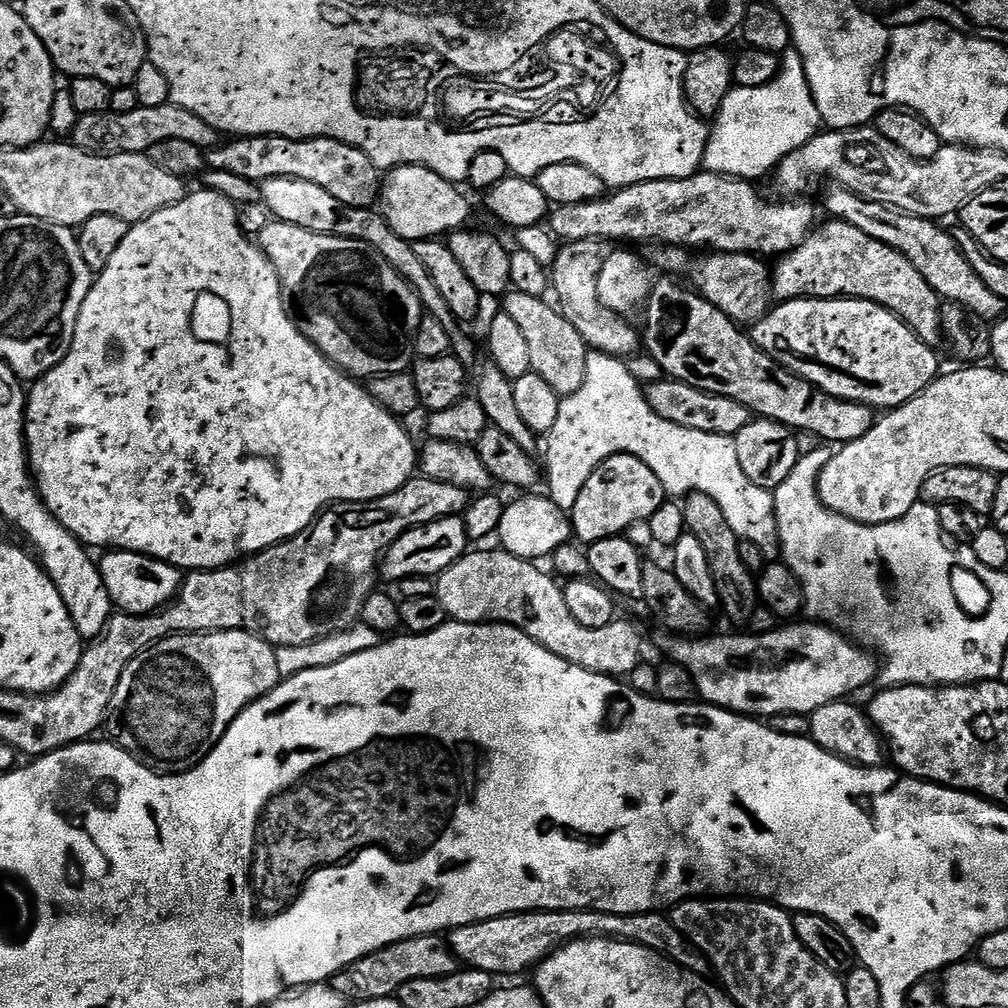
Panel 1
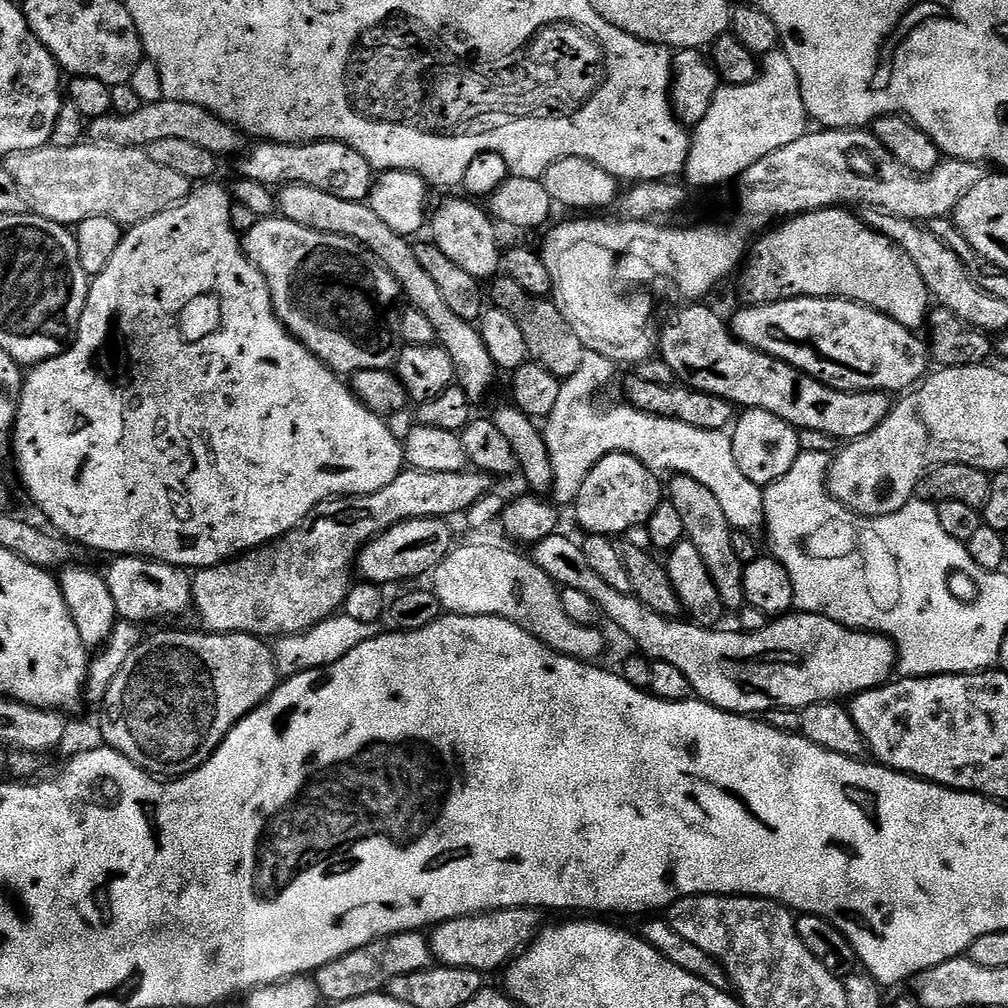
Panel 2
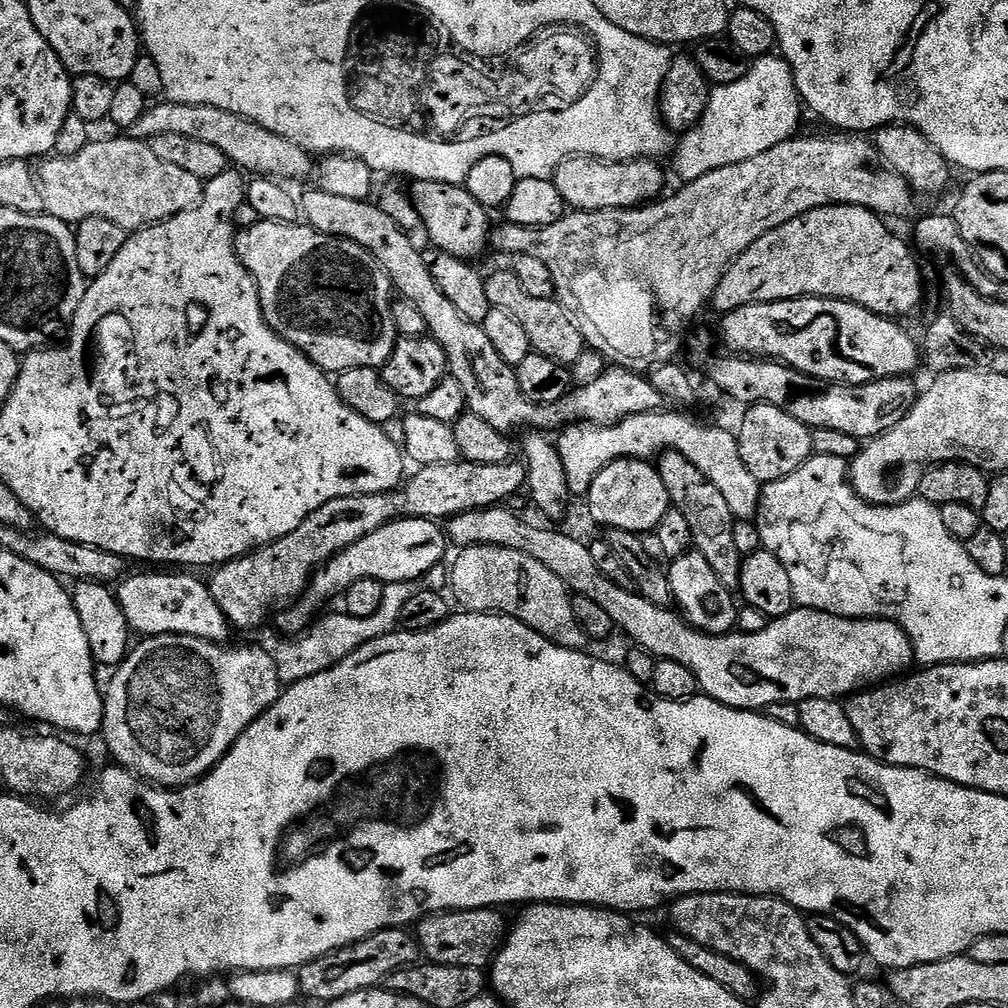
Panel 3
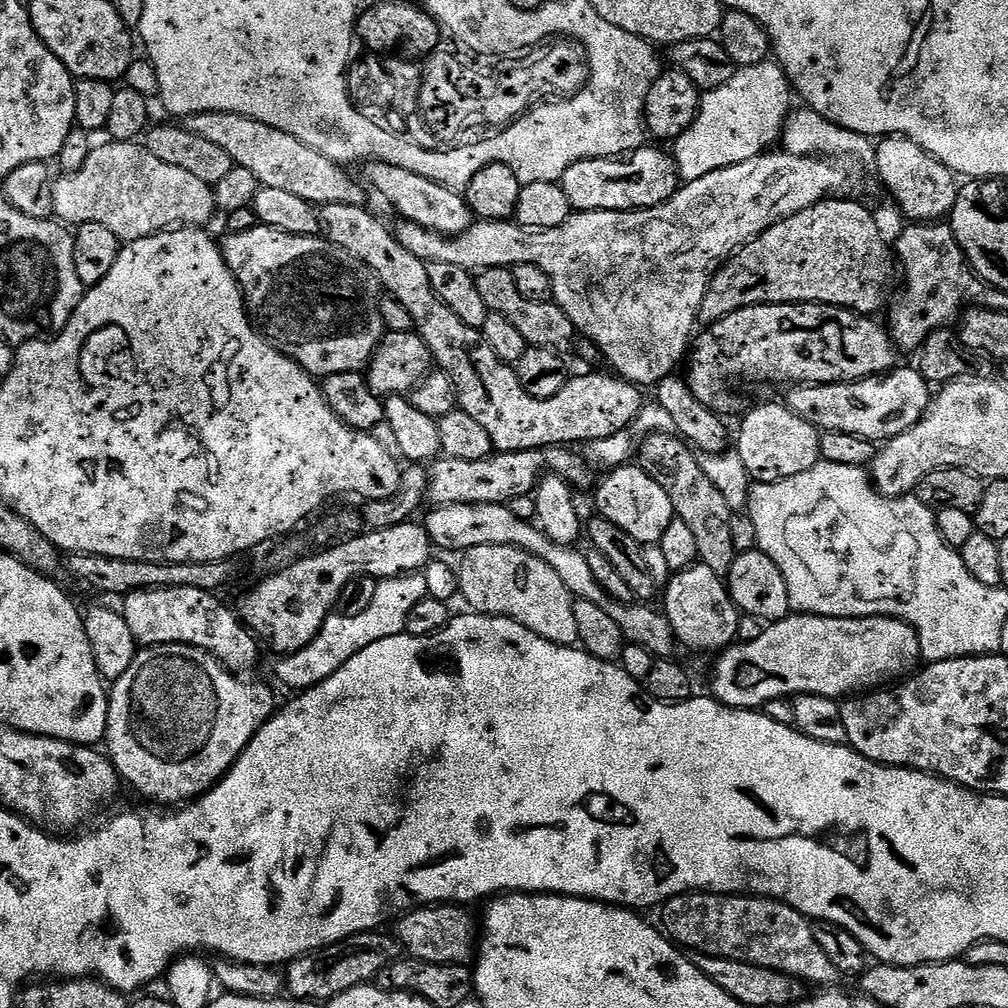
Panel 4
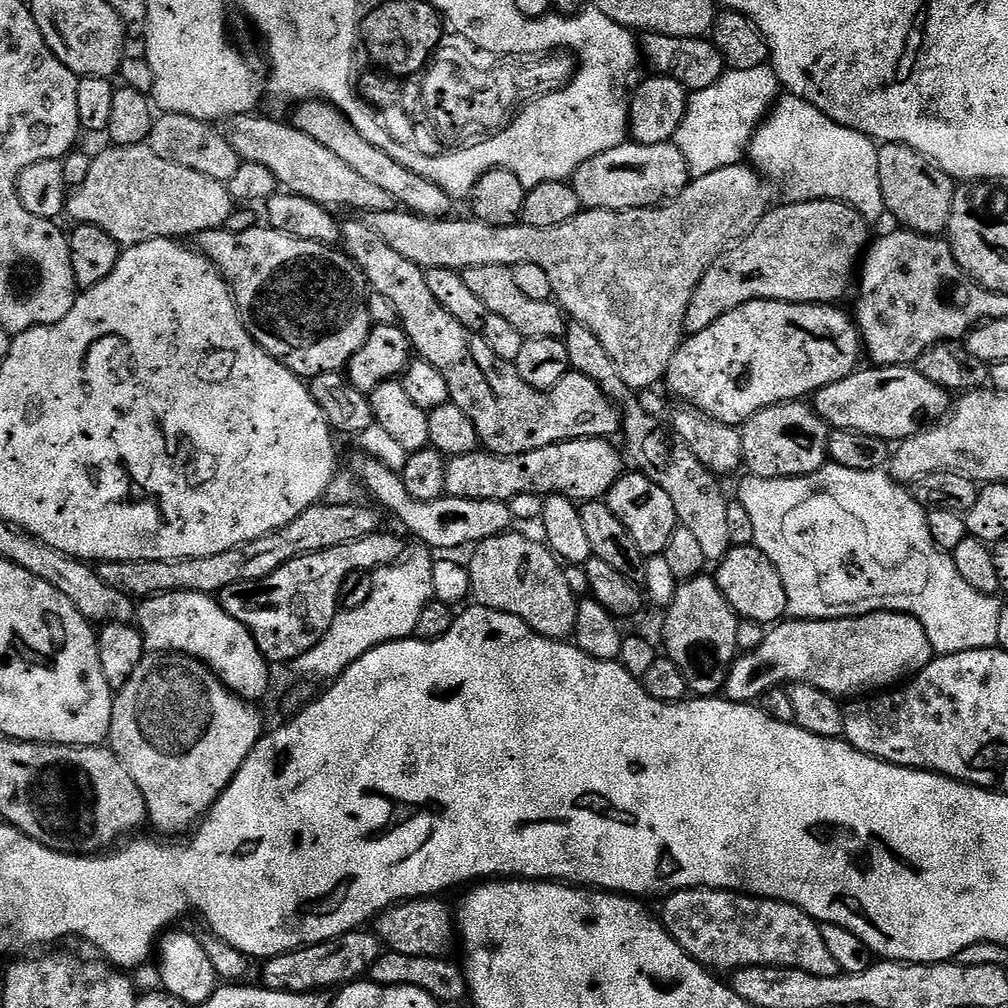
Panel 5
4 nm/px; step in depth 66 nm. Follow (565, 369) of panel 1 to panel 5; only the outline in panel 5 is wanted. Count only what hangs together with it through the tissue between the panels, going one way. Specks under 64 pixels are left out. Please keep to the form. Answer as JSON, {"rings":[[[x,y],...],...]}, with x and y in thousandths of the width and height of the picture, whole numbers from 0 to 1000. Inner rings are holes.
{"rings":[[[466,264],[458,270],[462,284],[482,304],[487,313],[502,315],[518,331],[521,337],[526,335],[559,334],[562,324],[562,311],[551,297],[530,300],[530,296],[522,296],[518,287],[510,281],[510,272],[502,264]]]}

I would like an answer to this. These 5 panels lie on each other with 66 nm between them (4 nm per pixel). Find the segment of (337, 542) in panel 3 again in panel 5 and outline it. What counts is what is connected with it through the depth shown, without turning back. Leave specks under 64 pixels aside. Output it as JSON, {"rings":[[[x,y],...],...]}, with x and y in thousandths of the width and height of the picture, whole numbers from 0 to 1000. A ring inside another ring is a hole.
{"rings":[[[581,435],[559,437],[538,442],[538,446],[526,446],[522,450],[509,452],[491,452],[489,448],[479,446],[449,452],[441,462],[440,487],[450,494],[463,496],[509,498],[515,492],[543,494],[547,491],[561,492],[572,498],[599,496],[609,478],[613,478],[621,468],[620,453],[616,445],[611,445],[607,439],[603,435]]]}

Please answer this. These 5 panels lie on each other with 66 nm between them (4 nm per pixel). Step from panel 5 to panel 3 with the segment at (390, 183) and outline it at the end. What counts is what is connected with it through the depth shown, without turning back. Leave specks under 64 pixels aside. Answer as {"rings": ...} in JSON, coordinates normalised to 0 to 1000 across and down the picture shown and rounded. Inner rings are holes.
{"rings":[[[415,179],[408,184],[407,193],[411,208],[415,208],[420,229],[425,229],[425,238],[430,247],[442,252],[450,252],[450,256],[458,256],[465,260],[471,259],[471,254],[476,254],[486,242],[486,225],[484,226],[485,207],[480,206],[470,196],[466,196],[463,188],[455,183],[443,183],[442,181],[427,181]]]}

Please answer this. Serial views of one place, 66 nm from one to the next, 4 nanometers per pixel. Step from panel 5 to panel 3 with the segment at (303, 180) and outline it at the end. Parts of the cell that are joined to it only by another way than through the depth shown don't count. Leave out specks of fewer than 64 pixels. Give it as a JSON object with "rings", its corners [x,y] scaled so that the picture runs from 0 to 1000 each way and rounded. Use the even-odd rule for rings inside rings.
{"rings":[[[170,101],[152,103],[155,103],[152,107],[151,104],[144,106],[141,117],[133,121],[129,129],[130,138],[150,141],[161,133],[177,133],[181,137],[192,137],[192,141],[205,141],[207,145],[220,149],[227,164],[243,172],[251,171],[249,174],[254,177],[286,181],[282,179],[302,179],[311,174],[312,159],[307,152],[292,145],[292,141],[284,141],[284,137],[276,137],[276,133],[268,133],[268,129],[260,129],[260,125],[244,117],[233,115],[224,109],[212,109],[212,105],[188,105]]]}

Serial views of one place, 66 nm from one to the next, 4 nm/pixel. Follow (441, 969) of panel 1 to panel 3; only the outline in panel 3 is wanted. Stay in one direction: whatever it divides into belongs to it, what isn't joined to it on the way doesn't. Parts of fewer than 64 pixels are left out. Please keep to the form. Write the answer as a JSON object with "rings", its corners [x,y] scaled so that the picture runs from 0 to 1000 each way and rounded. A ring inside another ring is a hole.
{"rings":[[[404,920],[384,921],[301,956],[296,962],[298,988],[327,998],[335,990],[378,979],[387,966],[400,960],[408,960],[418,948],[417,938],[413,936],[412,928]]]}

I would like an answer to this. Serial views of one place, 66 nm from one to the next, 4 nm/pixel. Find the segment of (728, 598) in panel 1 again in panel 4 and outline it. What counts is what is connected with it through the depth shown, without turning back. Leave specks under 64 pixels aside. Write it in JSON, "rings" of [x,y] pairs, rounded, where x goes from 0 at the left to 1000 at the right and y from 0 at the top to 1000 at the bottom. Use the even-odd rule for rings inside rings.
{"rings":[[[643,433],[633,440],[633,463],[665,493],[670,515],[681,518],[682,524],[688,529],[688,535],[694,551],[693,559],[704,562],[708,569],[721,572],[724,562],[731,552],[728,537],[724,534],[724,518],[728,505],[716,494],[716,486],[704,478],[704,474],[694,464],[694,456],[675,435],[664,433]],[[635,452],[635,456],[634,456]]]}

